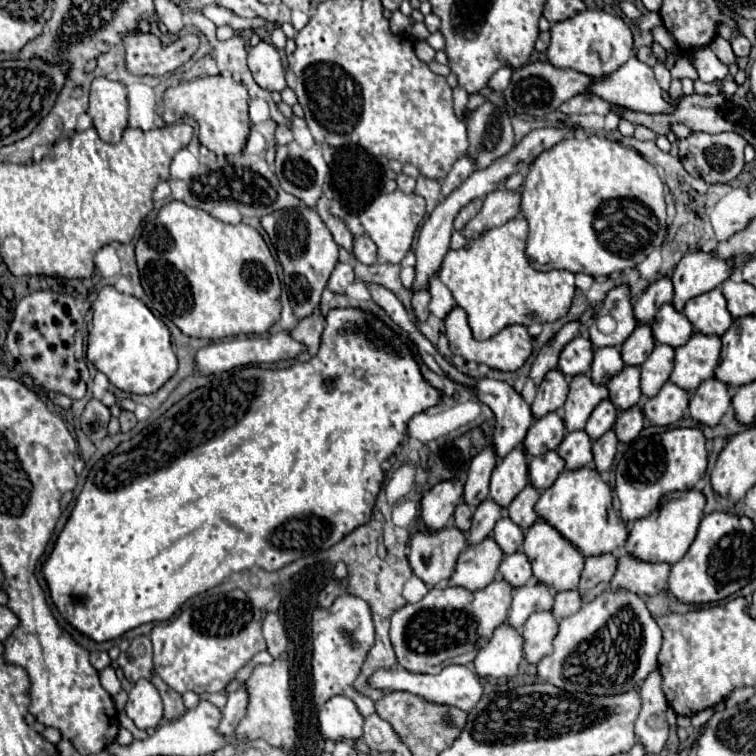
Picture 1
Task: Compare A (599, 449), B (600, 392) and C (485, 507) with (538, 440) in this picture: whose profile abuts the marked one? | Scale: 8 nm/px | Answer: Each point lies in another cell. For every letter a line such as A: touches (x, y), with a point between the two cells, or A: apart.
A: apart
B: touches (564, 422)
C: apart

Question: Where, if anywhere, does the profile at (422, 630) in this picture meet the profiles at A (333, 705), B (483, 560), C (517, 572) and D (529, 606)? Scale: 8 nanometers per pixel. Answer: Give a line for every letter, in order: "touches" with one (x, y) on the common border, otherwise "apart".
A: apart
B: touches (471, 589)
C: touches (506, 581)
D: touches (510, 604)

